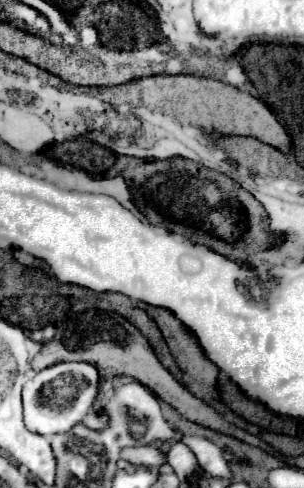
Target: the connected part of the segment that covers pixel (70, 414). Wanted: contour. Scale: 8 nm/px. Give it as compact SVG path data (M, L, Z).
M58 363L38 371L22 391L24 423L32 433L52 435L72 429L90 411L98 393L98 371L90 363Z

